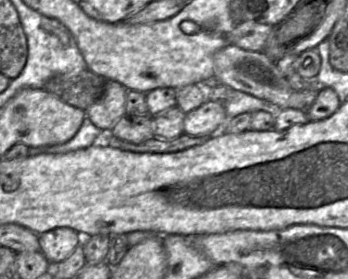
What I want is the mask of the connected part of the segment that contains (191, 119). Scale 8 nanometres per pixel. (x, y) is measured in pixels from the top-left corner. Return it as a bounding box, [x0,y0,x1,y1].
[184,101,226,137]

